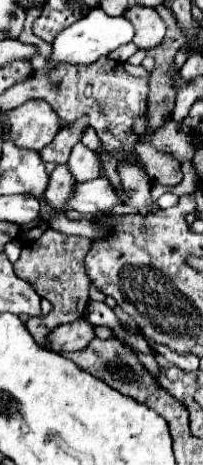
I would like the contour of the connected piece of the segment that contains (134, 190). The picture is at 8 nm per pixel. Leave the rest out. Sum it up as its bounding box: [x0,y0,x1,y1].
[117,163,159,213]

